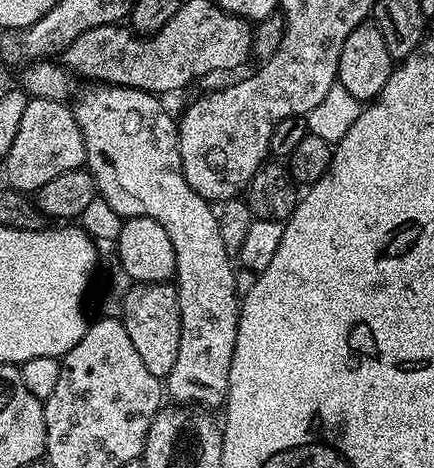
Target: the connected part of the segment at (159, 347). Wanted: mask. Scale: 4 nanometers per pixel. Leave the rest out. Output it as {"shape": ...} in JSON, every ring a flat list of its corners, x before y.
{"shape":[[144,281,135,283,122,294,123,313,121,320,125,331,129,331,129,339,137,355,141,355,141,363,152,375,165,379,169,371,173,371,173,363,177,363,177,347,181,343,181,311,179,310,179,291,174,284,166,281]]}

